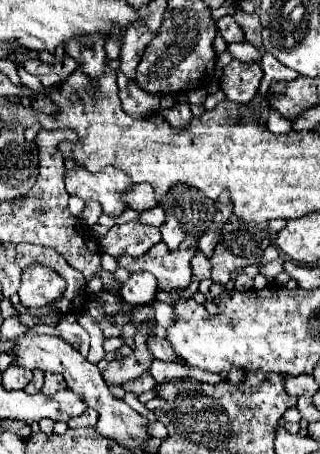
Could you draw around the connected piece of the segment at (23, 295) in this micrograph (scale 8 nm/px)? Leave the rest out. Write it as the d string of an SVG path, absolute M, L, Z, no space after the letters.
M26 268L18 290L21 304L27 308L40 308L51 304L65 290L65 286L60 286L58 282L60 280L61 277L48 268Z

